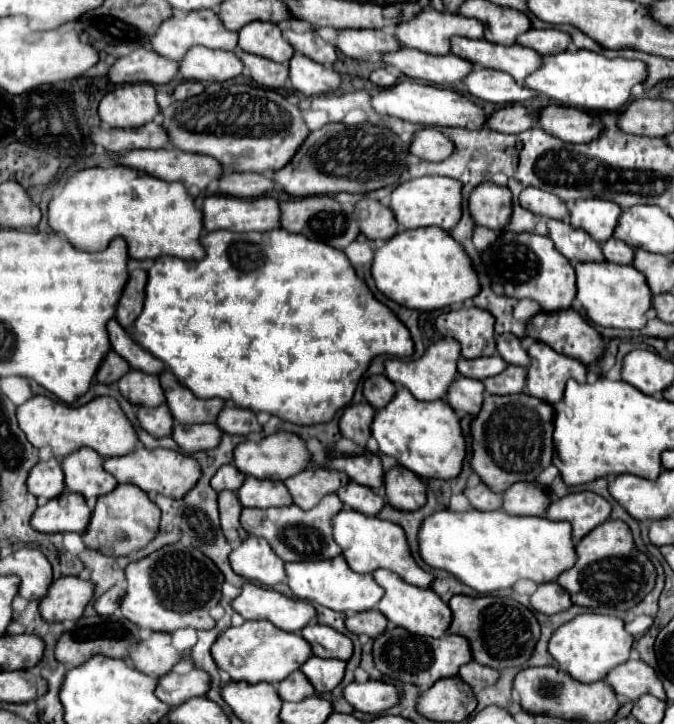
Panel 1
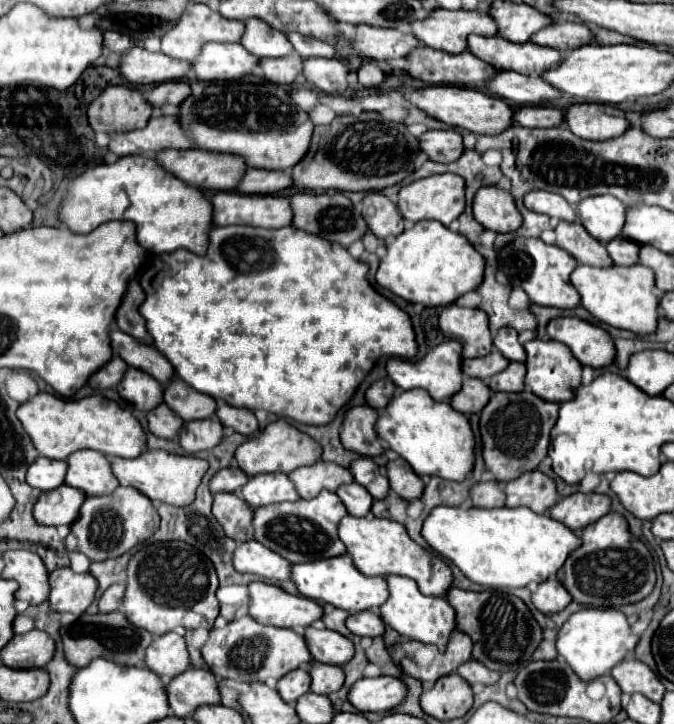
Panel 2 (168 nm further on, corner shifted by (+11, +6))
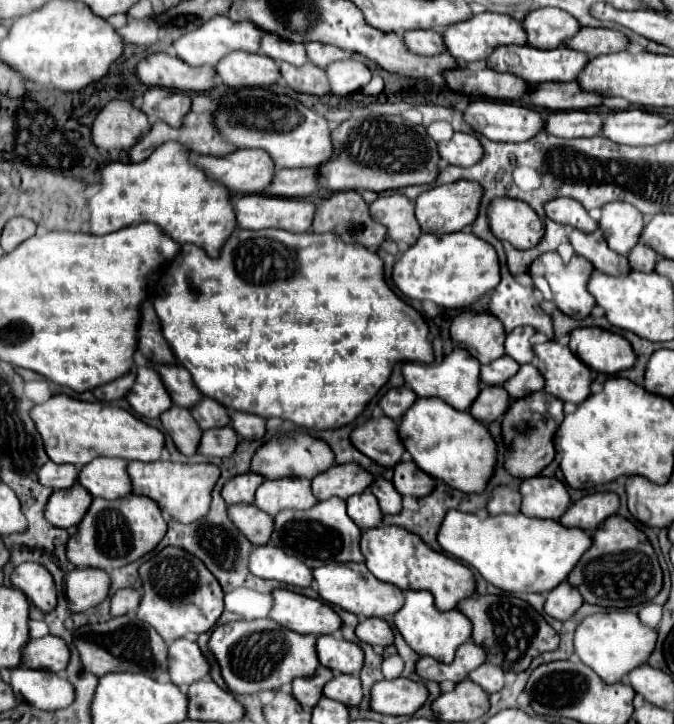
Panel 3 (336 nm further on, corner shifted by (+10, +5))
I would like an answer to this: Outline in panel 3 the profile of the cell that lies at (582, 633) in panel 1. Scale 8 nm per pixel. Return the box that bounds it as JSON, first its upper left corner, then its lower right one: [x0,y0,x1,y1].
[575,611,657,683]

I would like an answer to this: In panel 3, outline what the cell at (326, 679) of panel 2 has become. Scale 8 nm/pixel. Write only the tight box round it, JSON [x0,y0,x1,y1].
[323,675,361,705]

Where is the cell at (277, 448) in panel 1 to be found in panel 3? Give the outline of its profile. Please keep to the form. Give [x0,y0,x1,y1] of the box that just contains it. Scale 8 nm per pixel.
[251,433,335,479]

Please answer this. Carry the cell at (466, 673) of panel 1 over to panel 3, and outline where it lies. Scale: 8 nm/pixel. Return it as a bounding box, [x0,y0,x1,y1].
[469,663,505,693]

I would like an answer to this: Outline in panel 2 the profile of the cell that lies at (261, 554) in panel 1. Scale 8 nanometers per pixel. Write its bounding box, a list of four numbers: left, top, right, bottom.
[234,540,292,580]

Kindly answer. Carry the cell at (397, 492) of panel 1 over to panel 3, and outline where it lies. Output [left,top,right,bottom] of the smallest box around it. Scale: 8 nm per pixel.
[393,461,435,499]

